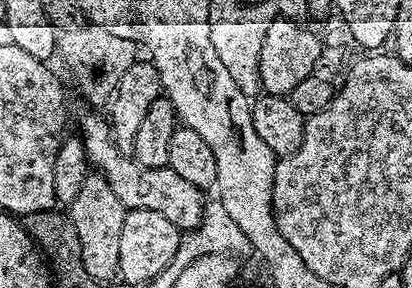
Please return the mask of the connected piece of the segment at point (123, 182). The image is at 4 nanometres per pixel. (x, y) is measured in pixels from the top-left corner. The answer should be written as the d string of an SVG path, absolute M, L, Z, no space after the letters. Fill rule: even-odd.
M89 112L85 123L79 131L80 137L85 144L85 152L89 157L89 165L96 173L101 174L111 184L111 192L119 196L119 200L125 205L126 211L150 210L160 212L167 216L171 224L184 232L195 230L203 220L206 195L195 184L183 180L179 172L175 172L169 165L159 168L143 168L126 151L123 151L113 143L109 123L100 113Z

